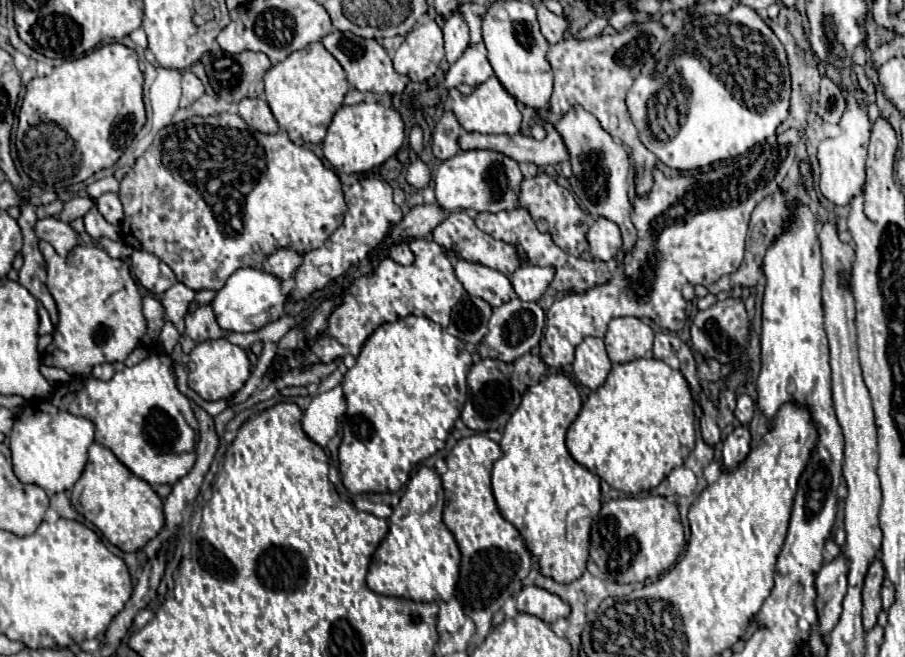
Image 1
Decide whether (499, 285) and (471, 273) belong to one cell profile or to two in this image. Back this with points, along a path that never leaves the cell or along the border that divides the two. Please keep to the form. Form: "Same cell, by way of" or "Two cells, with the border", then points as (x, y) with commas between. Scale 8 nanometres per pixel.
Same cell, by way of (484, 280)

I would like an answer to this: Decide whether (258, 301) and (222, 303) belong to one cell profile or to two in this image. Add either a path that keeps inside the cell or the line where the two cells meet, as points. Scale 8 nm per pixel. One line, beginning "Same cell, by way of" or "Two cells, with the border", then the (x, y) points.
Same cell, by way of (233, 296)

